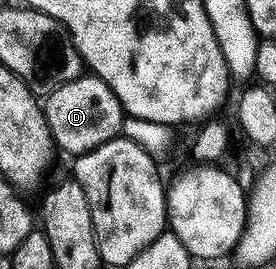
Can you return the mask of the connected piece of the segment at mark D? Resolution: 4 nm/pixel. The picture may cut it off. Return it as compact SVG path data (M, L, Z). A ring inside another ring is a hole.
M81 75L78 79L62 83L62 87L43 98L42 108L55 148L65 149L71 155L89 153L121 136L126 118L114 91L110 91L105 81L95 75Z

